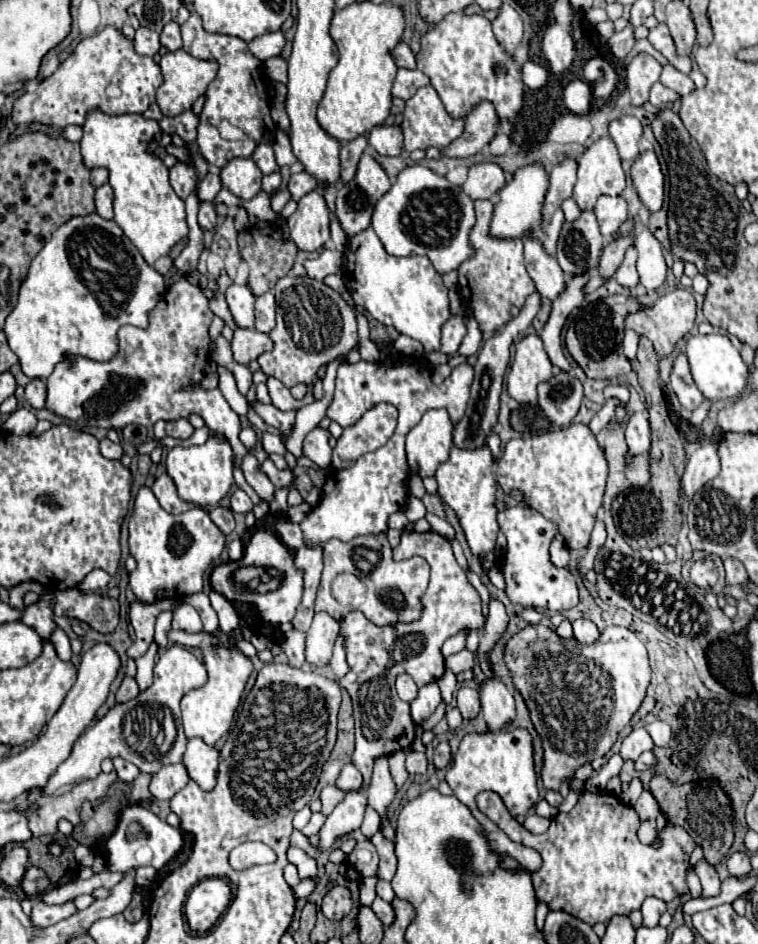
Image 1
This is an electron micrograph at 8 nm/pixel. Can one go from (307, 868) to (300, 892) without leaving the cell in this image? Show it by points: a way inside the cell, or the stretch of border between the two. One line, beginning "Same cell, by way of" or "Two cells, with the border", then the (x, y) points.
Two cells, with the border (300, 880), (304, 880), (305, 878), (316, 878)

